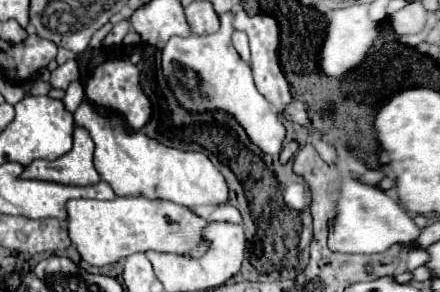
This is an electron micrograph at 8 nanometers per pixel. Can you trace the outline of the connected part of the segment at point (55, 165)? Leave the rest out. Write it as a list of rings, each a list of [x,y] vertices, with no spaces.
[[[74,125],[72,133],[74,145],[72,149],[54,159],[44,161],[36,159],[24,167],[22,179],[36,179],[36,181],[50,181],[62,185],[94,185],[100,181],[100,175],[94,169],[94,141],[84,127]]]

